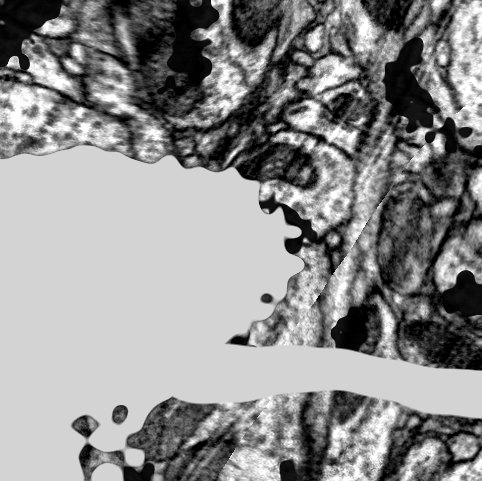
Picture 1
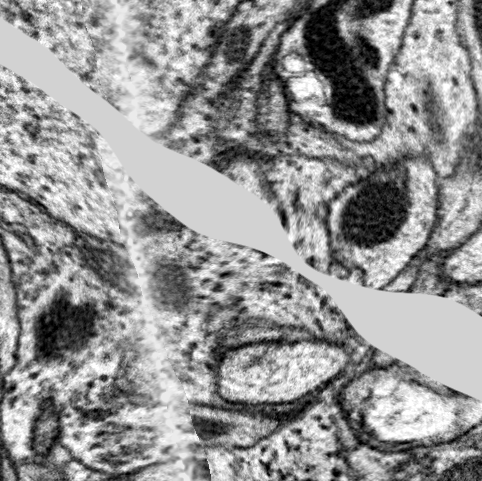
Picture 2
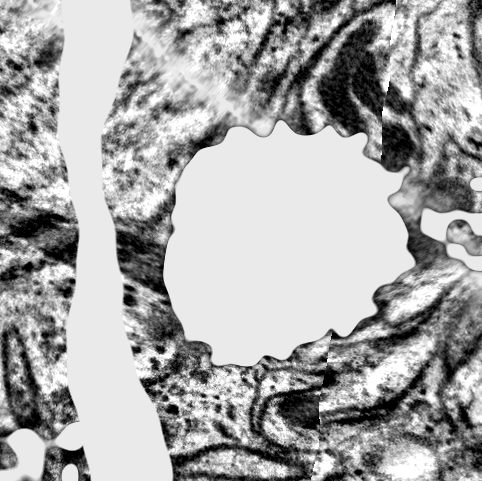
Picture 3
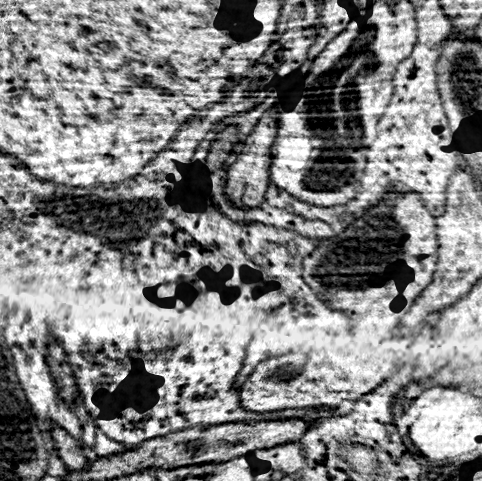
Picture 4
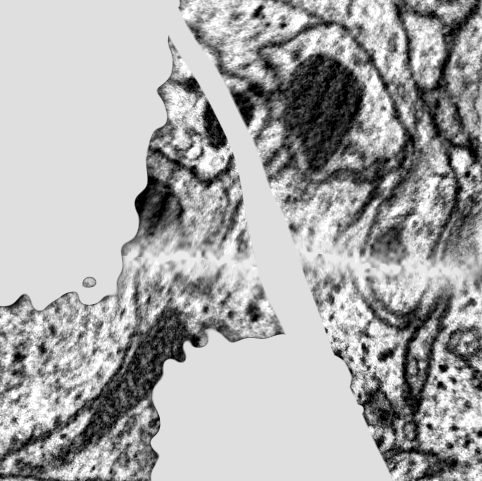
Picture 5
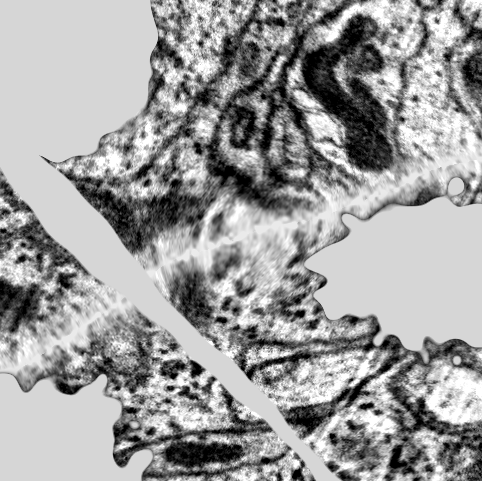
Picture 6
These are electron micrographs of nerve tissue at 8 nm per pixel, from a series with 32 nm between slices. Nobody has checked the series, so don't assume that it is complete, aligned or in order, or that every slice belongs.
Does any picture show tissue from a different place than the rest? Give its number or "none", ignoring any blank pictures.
1

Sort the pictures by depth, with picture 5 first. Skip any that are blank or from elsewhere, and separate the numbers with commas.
5, 3, 4, 6, 2

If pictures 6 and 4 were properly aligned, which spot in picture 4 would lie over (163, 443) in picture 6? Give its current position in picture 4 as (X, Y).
(170, 435)

